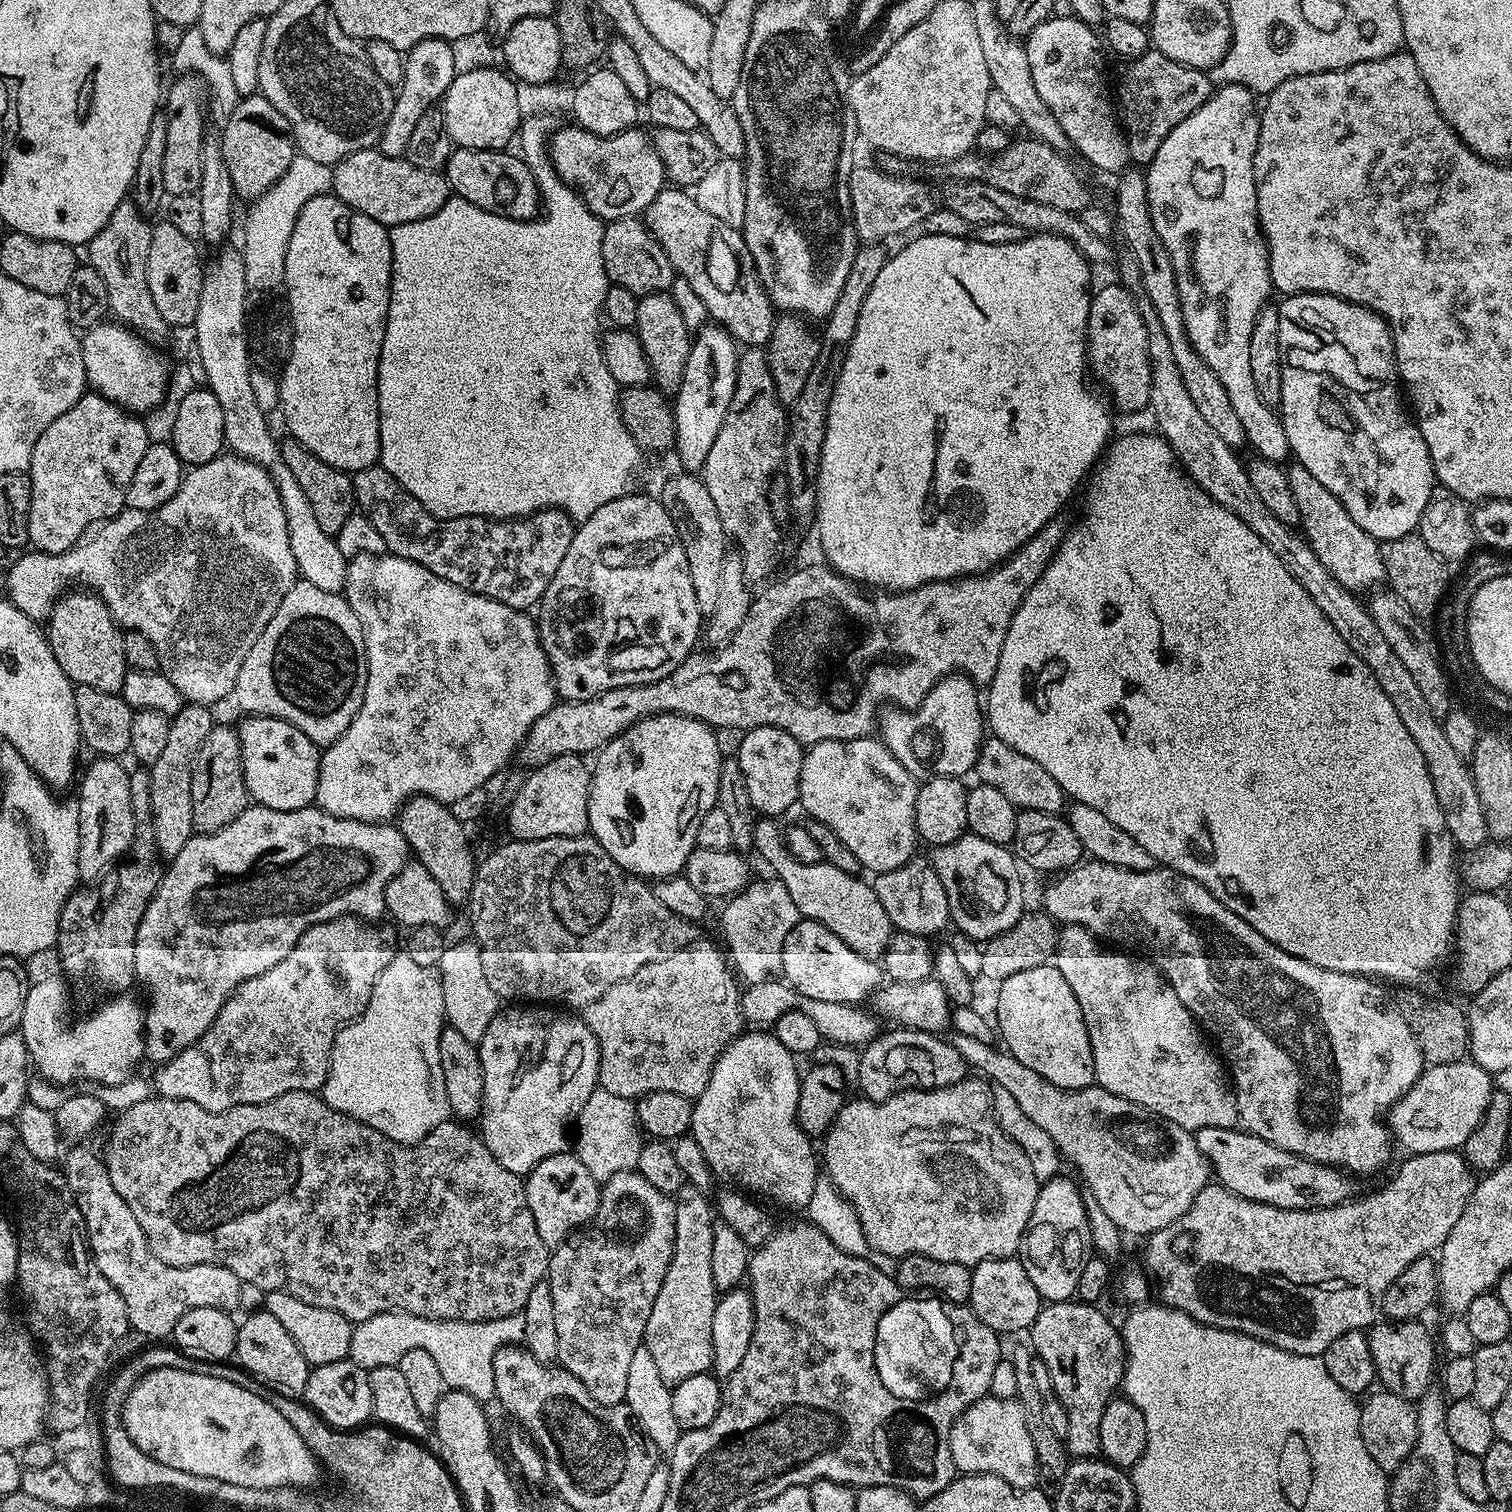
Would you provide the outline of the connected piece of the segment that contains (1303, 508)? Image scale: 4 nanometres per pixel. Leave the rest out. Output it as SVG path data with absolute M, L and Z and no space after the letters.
M1292 462L1287 465L1286 471L1290 491L1294 493L1294 502L1298 502L1299 527L1314 554L1318 554L1318 562L1322 562L1322 566L1330 570L1338 583L1352 593L1367 593L1383 585L1385 579L1380 553L1381 541L1366 534L1366 530L1362 530L1362 526L1350 518L1346 506L1342 506L1342 502L1338 502L1338 498L1334 498L1334 494L1330 494L1330 490L1326 490L1326 486L1322 486L1322 482L1318 482L1318 478L1306 470L1306 466Z

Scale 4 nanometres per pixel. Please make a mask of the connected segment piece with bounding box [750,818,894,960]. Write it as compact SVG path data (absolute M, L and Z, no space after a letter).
M772 818L757 819L752 825L750 844L756 847L757 854L776 871L773 872L775 879L780 880L782 886L786 886L790 899L794 901L794 906L798 906L801 917L818 922L822 926L826 926L826 930L838 934L838 938L842 938L842 942L846 942L846 946L850 946L850 950L854 950L865 960L876 960L883 957L894 929L890 918L886 918L886 909L883 908L882 902L878 902L878 894L872 888L871 883L867 879L860 880L861 877L857 874L846 874L846 870L838 870L838 866L827 862L819 864L798 862L784 847L782 828L776 824L779 823Z

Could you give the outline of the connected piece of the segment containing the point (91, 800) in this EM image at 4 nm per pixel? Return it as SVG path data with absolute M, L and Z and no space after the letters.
M102 756L93 761L85 772L83 769L78 782L80 800L75 801L80 823L76 843L76 871L81 881L96 880L108 867L111 869L132 847L136 829L134 810L130 806L129 769L124 769L115 756Z

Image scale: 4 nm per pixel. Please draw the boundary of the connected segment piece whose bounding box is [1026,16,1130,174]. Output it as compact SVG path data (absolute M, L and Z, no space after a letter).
M1052 16L1028 33L1026 47L1034 86L1042 94L1042 102L1050 106L1050 114L1058 118L1058 126L1066 130L1069 145L1077 148L1098 171L1123 172L1130 164L1128 138L1110 91L1110 80L1108 84L1104 77L1106 48L1097 29L1075 16Z

